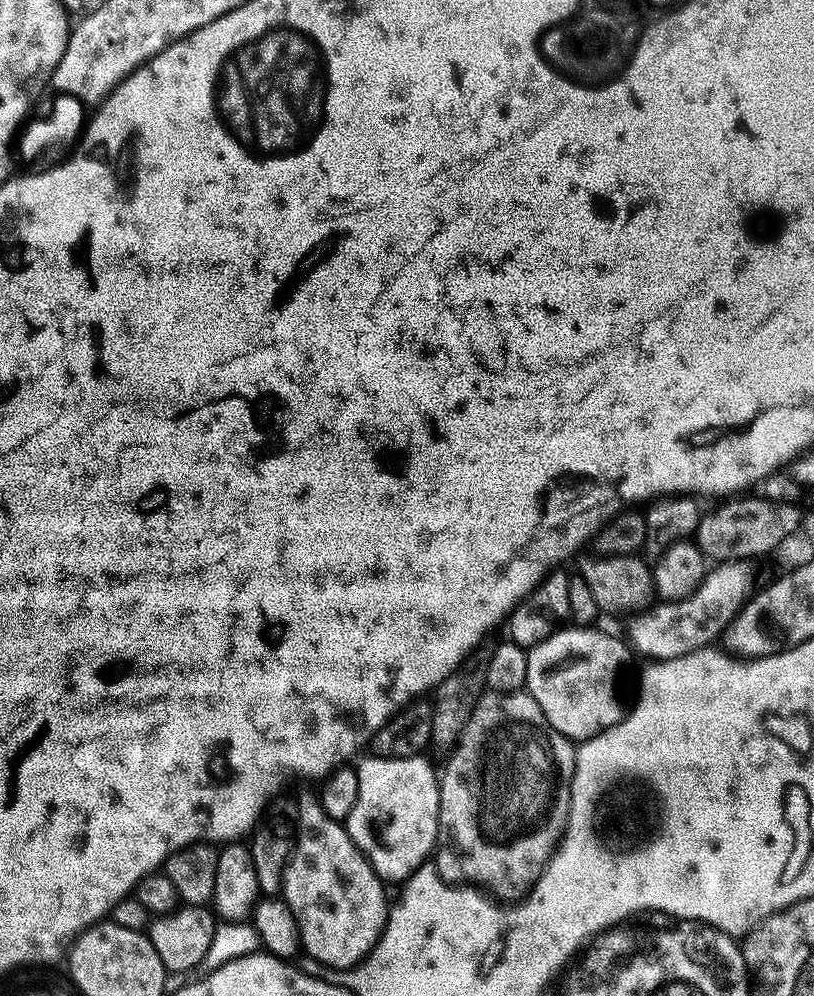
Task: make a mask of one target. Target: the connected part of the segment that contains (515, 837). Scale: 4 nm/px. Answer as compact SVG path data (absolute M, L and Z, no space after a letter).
M491 690L485 691L484 695L480 697L478 706L474 706L474 714L470 714L470 722L466 722L456 747L451 749L449 756L452 757L449 758L448 765L445 766L444 772L442 768L438 776L440 781L440 835L434 849L435 875L441 876L447 884L479 886L504 902L516 902L527 896L528 889L543 874L548 860L555 854L556 845L563 838L564 828L568 825L576 750L577 745L573 741L558 734L558 730L554 730L554 726L550 726L550 722L546 722L546 714L542 714L542 706L538 706L538 702L534 702L534 698L527 690L507 694Z

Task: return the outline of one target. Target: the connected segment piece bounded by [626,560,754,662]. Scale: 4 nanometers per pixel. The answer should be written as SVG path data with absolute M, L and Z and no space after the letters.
M747 560L717 563L709 567L704 580L692 596L681 600L660 600L655 606L629 615L627 643L635 651L637 648L642 655L649 656L647 659L652 662L673 660L699 648L715 645L723 637L729 622L753 595L752 566Z

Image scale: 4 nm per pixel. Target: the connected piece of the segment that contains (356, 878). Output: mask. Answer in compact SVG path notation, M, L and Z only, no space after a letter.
M315 791L304 792L298 799L296 813L296 844L284 871L282 898L290 906L300 931L300 946L303 955L314 958L327 968L347 970L355 968L376 943L388 921L390 896L384 893L385 881L370 866L368 859L354 846L347 827L341 821L330 818L322 810L319 795Z

